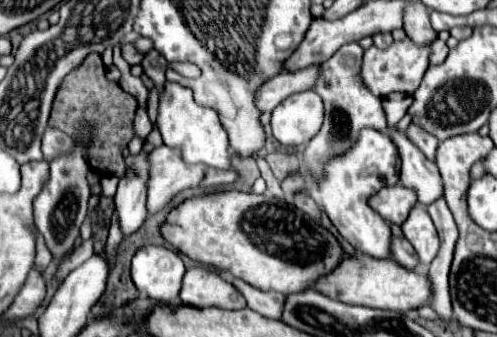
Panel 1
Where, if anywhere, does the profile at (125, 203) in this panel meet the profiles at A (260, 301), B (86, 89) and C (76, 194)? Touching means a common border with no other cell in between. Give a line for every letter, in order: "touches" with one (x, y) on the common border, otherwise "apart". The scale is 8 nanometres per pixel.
A: apart
B: touches (125, 166)
C: apart

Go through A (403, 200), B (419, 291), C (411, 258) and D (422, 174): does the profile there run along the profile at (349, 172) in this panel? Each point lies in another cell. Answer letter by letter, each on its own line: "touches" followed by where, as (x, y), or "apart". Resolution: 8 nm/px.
A: touches (373, 208)
B: touches (372, 256)
C: touches (390, 246)
D: touches (399, 155)

